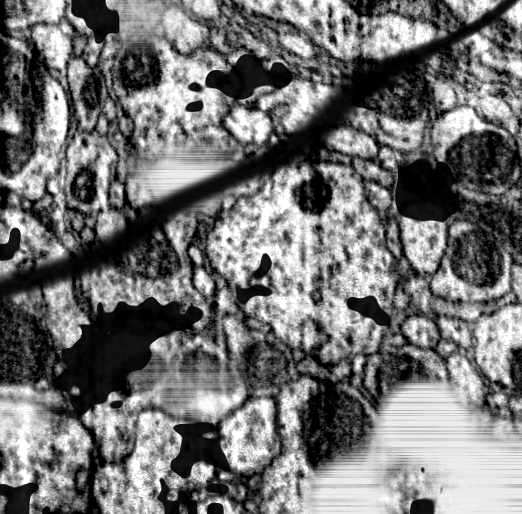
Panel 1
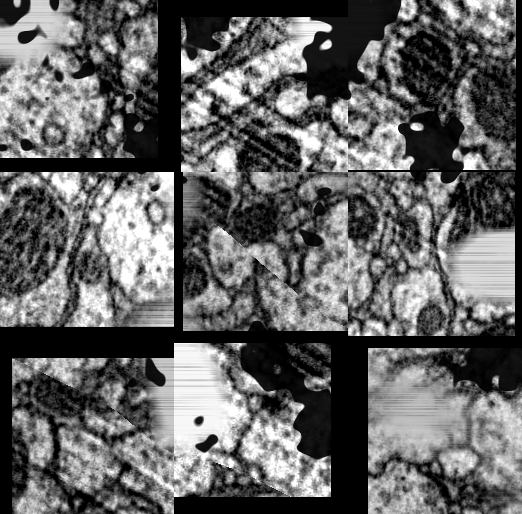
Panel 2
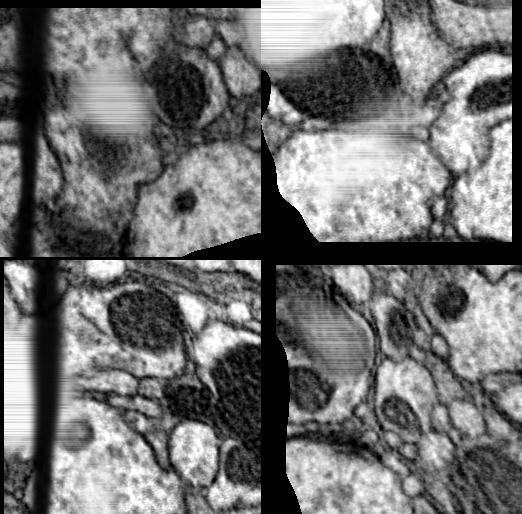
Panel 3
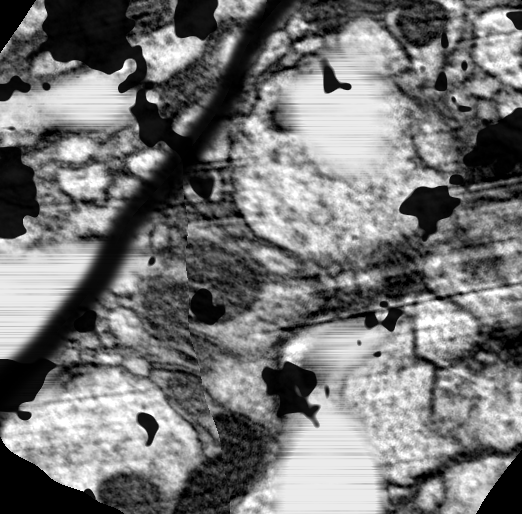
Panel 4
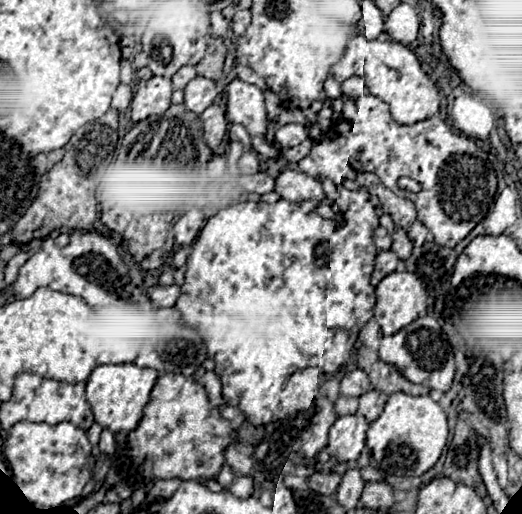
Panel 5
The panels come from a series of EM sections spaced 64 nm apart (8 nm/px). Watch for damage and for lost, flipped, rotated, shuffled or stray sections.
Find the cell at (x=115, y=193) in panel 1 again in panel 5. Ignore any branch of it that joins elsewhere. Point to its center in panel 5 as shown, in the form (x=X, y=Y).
(x=183, y=76)

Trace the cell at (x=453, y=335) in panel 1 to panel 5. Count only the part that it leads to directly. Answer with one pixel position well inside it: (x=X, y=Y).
(x=372, y=405)

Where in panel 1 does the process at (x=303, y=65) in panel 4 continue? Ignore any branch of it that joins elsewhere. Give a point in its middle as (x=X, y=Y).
(x=380, y=198)

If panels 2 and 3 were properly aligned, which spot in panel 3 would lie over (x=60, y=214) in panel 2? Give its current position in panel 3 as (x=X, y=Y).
(x=450, y=476)

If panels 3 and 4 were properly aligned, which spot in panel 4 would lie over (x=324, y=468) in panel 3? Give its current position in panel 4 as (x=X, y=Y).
(x=67, y=406)

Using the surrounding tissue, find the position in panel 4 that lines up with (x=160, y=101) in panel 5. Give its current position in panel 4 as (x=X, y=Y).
(x=135, y=322)

